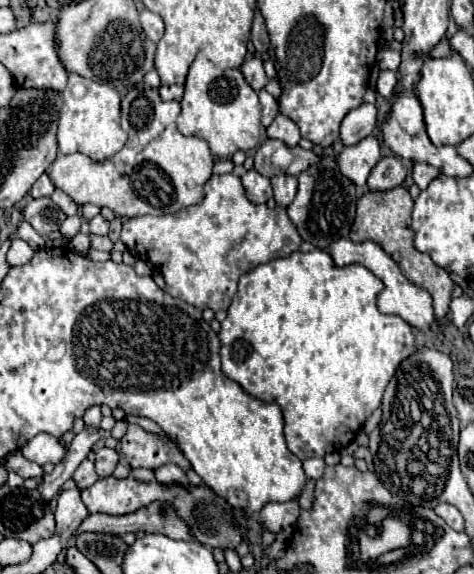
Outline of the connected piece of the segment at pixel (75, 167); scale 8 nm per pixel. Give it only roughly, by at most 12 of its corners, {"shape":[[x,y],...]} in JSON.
{"shape":[[131,87],[125,147],[57,155],[77,205],[169,215],[205,199],[215,157],[177,101]]}

